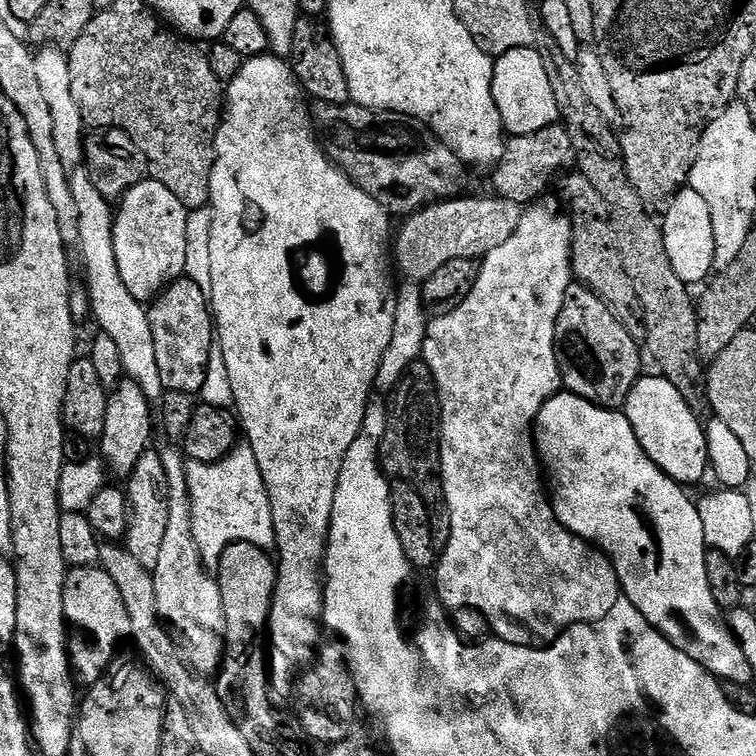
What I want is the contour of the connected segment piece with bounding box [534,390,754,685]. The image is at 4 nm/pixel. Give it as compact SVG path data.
M561 390L557 392L555 396L551 396L542 406L540 413L536 415L534 439L536 441L536 454L539 456L543 471L546 473L546 484L550 489L552 509L558 518L558 522L566 530L570 530L576 536L581 536L583 540L588 541L588 543L596 545L596 547L607 556L608 561L612 563L614 570L618 574L618 582L620 583L623 599L630 601L638 610L638 614L642 614L642 618L646 618L646 622L650 622L650 626L657 628L673 646L678 650L682 650L682 654L694 658L694 662L702 665L711 676L715 676L716 679L721 682L728 681L730 683L751 685L754 677L750 674L750 662L746 662L746 654L742 654L742 646L738 646L738 642L732 637L732 631L729 630L727 623L722 619L721 605L716 603L716 599L712 593L712 587L708 581L708 575L706 574L706 554L709 549L704 542L702 518L700 517L697 501L695 499L691 500L691 498L684 493L687 491L685 491L681 485L677 484L675 480L671 480L670 477L648 457L646 450L642 450L642 446L630 426L628 417L624 415L623 411L600 408L598 405L592 404L589 400L578 398L573 392Z

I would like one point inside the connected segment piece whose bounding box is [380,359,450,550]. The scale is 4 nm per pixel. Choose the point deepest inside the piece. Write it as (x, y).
(410, 448)

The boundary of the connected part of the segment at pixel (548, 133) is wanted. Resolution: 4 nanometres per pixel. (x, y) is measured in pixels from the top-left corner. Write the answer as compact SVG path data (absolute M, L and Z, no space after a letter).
M559 122L534 134L513 136L505 143L502 158L494 165L496 173L492 176L492 184L496 187L493 188L495 195L521 206L531 205L543 197L540 195L547 190L548 183L557 179L556 171L573 156L570 134Z

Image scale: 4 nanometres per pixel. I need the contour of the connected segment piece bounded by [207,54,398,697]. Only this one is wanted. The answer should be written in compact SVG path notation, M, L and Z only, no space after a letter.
M265 54L245 59L236 77L226 84L226 99L220 125L216 128L216 147L212 157L208 199L212 221L210 222L210 278L207 287L210 289L214 336L218 341L218 350L222 358L226 358L226 371L230 373L230 390L234 390L232 402L239 427L243 435L244 432L248 435L245 436L246 442L254 450L254 458L258 458L258 470L262 470L262 482L268 491L270 510L274 514L275 551L280 552L276 566L276 589L272 595L272 609L268 615L266 629L266 636L270 641L270 688L277 697L284 696L287 692L289 695L293 691L298 673L313 659L314 649L317 647L316 639L321 632L318 621L324 611L322 561L324 547L328 544L328 527L332 521L336 483L342 474L342 462L346 458L346 450L354 446L354 438L358 438L362 430L368 402L376 386L376 375L378 366L382 362L382 354L386 354L386 346L390 346L390 338L394 338L394 314L398 291L397 285L395 283L392 285L390 232L388 236L389 213L385 212L377 200L370 198L366 190L358 187L346 173L329 160L310 127L305 109L304 112L300 109L300 96L302 97L302 89L296 83L296 76L281 57Z

